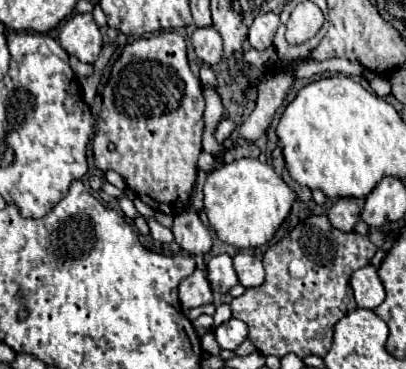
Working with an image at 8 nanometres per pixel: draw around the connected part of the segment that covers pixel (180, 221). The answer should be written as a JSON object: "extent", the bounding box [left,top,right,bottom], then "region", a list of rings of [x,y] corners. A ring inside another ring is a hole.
{"extent":[171,210,211,254],"region":[[[187,210],[175,216],[171,232],[175,236],[175,242],[187,250],[189,254],[205,254],[211,250],[211,232],[201,222],[199,214],[195,210]]]}

